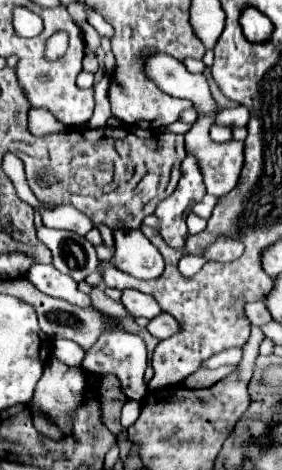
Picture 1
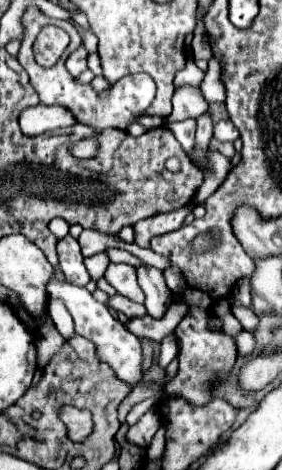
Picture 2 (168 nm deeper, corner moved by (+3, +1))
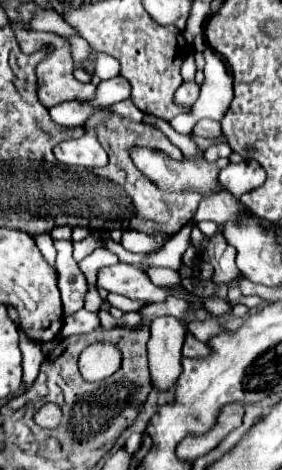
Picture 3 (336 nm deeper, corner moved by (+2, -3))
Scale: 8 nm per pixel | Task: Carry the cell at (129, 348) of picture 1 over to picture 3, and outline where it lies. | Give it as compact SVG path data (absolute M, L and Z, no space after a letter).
M80 309L80 311L76 311L74 315L70 315L70 317L64 319L64 325L62 325L60 335L62 335L62 337L68 337L68 335L90 333L90 331L94 331L96 327L100 327L98 313L92 313L92 311Z

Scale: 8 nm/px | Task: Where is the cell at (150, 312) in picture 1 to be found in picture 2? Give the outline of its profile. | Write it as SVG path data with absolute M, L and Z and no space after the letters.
M111 263L105 271L105 279L109 285L113 285L117 289L119 295L143 303L145 301L145 293L141 291L139 283L137 283L137 269L127 265L127 263Z

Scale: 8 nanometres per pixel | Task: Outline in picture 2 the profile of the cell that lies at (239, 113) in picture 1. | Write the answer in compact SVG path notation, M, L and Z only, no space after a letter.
M219 121L215 125L215 135L213 137L217 137L219 141L231 141L233 143L239 137L239 131L235 129L235 125L231 121Z

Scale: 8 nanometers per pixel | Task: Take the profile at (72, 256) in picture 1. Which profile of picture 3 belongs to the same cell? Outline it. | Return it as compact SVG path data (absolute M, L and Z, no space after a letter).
M54 241L58 251L56 271L58 271L58 289L62 293L64 315L72 315L74 311L84 307L84 295L88 291L86 277L78 269L78 263L72 257L72 241Z

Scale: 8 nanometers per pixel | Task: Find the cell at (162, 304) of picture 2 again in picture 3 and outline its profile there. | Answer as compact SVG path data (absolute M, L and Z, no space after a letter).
M156 317L150 325L150 341L148 341L148 363L152 383L158 389L168 389L176 383L182 373L182 343L186 335L186 325L182 325L174 317Z

